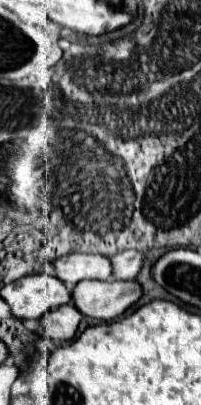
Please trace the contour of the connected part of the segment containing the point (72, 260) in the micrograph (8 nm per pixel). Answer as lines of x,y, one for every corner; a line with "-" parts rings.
72,253
56,259
52,267
56,271
56,277
60,277
68,289
72,289
78,281
84,281
84,279
108,281
114,275
110,257
106,255

